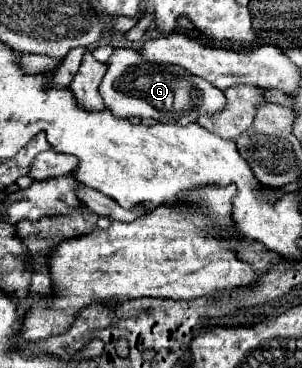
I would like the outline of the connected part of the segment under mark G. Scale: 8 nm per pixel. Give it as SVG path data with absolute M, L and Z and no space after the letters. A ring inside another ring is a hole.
M117 48L107 62L107 72L101 82L105 108L121 118L155 118L163 124L193 124L203 114L221 112L227 106L223 90L217 90L203 78L189 74L181 66L161 66L141 60L131 48Z

